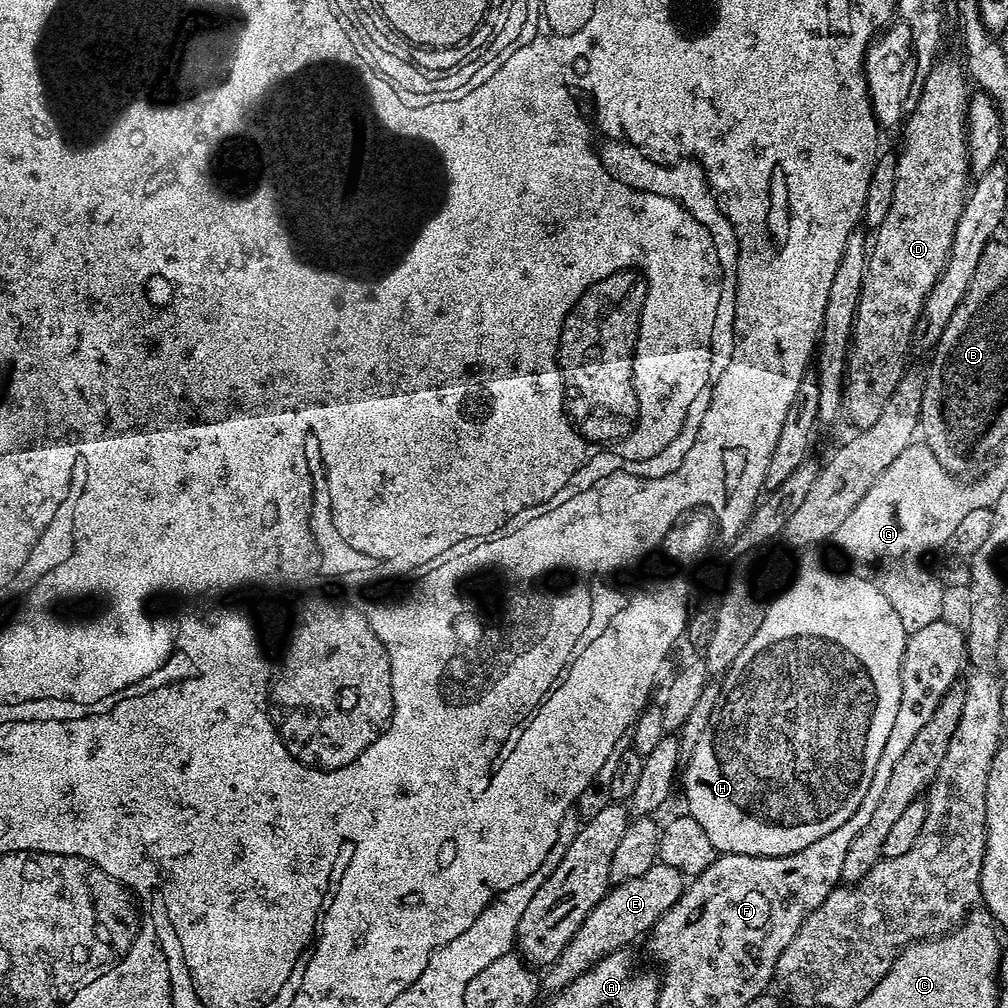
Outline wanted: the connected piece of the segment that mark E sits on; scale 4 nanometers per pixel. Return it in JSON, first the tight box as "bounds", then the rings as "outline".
{"bounds":[542,862,686,994],"outline":[[[659,862],[652,864],[651,868],[646,870],[644,875],[639,875],[638,878],[621,880],[615,883],[583,920],[577,932],[570,938],[566,950],[562,950],[562,954],[558,954],[558,958],[553,964],[547,965],[545,972],[548,973],[542,976],[543,991],[552,994],[566,987],[574,978],[583,974],[585,970],[593,968],[603,956],[609,956],[611,952],[627,949],[631,940],[649,933],[656,921],[660,919],[661,914],[678,900],[685,887],[686,880],[682,872]]]}

